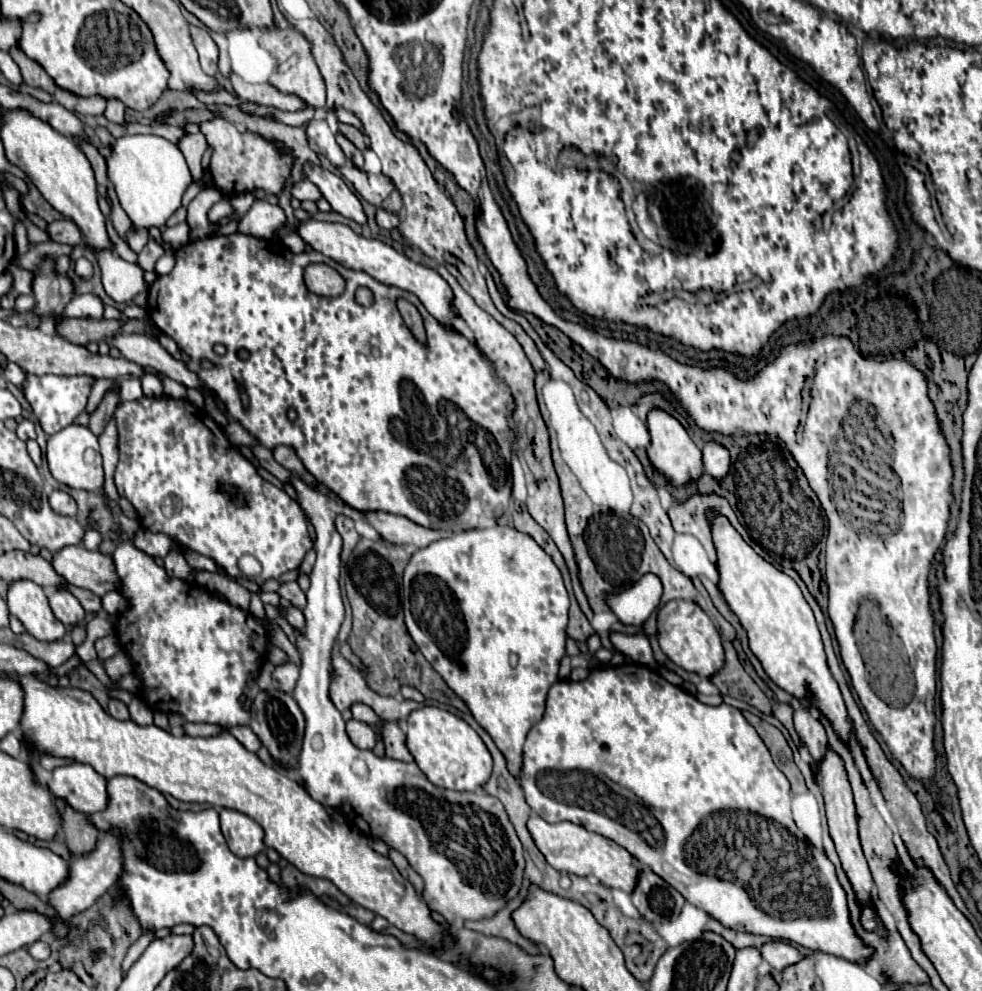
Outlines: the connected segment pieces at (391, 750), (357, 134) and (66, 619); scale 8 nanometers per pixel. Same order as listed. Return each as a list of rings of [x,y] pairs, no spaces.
[[[384,723],[382,729],[382,737],[384,737],[384,745],[386,745],[386,757],[396,759],[396,761],[412,761],[412,755],[406,747],[406,735],[402,733],[402,729],[396,723]]]
[[[340,123],[340,127],[338,127],[360,151],[364,151],[366,149],[366,137],[364,137],[364,133],[362,131],[358,131],[356,127],[352,127],[352,125],[344,125],[344,123]]]
[[[58,589],[58,591],[52,591],[48,595],[48,601],[50,601],[50,607],[52,607],[52,613],[56,615],[56,619],[60,619],[64,625],[76,625],[80,621],[84,621],[86,617],[86,611],[82,609],[80,601],[66,589]]]

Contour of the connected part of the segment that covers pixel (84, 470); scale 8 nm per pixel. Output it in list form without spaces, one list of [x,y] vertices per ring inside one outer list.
[[[68,425],[62,431],[54,433],[48,437],[48,449],[46,449],[46,459],[52,477],[58,483],[64,483],[72,489],[84,489],[84,491],[94,491],[98,493],[102,487],[102,455],[98,451],[98,439],[88,427],[80,425]]]

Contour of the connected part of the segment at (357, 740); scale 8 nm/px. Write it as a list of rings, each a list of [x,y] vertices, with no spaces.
[[[350,719],[346,723],[346,733],[352,739],[352,743],[359,749],[372,750],[376,745],[376,733],[372,731],[370,725],[366,725],[362,721]]]

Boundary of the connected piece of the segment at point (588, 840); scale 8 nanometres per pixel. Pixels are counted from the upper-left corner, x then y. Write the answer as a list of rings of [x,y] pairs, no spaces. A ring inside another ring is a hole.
[[[532,815],[528,819],[528,829],[534,837],[534,843],[546,857],[546,861],[564,873],[572,873],[578,877],[596,877],[602,885],[610,889],[620,889],[626,893],[632,893],[634,887],[638,885],[638,865],[634,865],[634,857],[614,841],[598,835],[598,833],[588,833],[582,825],[574,823],[546,823],[542,817]]]

